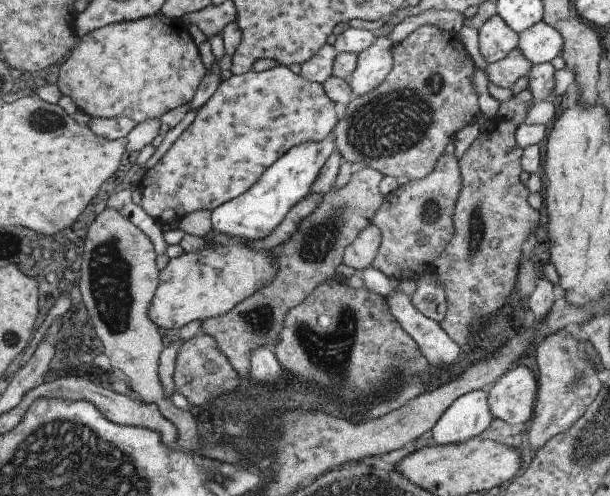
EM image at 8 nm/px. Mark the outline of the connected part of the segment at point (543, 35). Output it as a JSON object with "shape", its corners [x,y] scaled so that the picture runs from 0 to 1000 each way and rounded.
{"shape":[[[890,40],[851,65],[848,75],[846,97],[872,131],[900,125],[907,115],[918,111],[921,75]]]}

